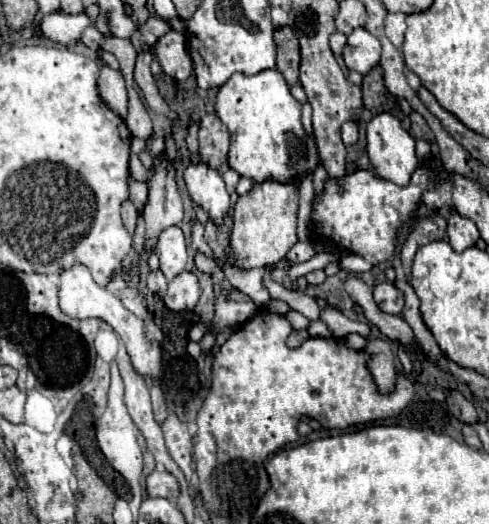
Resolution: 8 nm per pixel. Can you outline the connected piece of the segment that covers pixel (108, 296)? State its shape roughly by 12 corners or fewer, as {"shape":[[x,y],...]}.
{"shape":[[90,270],[60,272],[58,300],[70,318],[100,318],[124,340],[134,368],[158,378],[160,348],[144,324]]}

